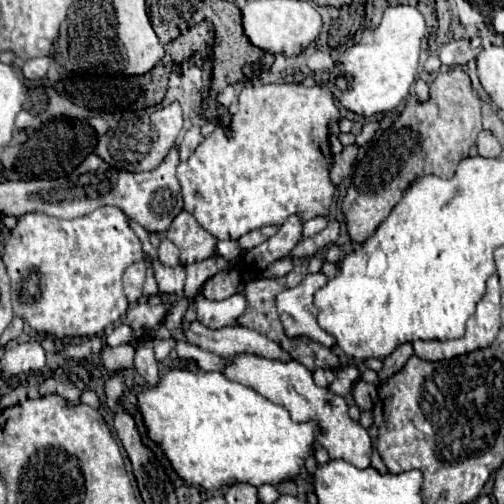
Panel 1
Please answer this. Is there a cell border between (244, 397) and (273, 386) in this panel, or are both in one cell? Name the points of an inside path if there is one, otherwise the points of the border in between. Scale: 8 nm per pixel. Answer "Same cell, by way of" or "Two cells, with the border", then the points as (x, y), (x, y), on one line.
Two cells, with the border (222, 371), (229, 380), (240, 382), (256, 390), (265, 398), (271, 400), (271, 402), (283, 406), (295, 422), (314, 423)

